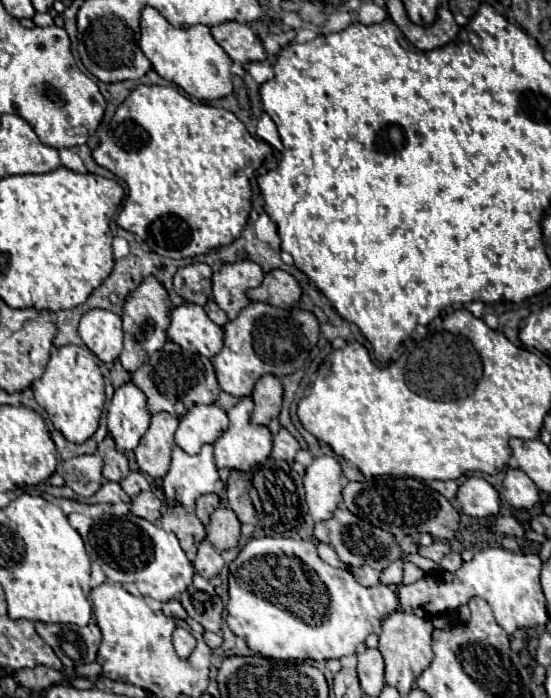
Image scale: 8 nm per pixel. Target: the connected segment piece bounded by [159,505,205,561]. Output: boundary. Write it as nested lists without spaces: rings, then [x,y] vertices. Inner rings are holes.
[[[167,505],[159,517],[159,525],[165,527],[165,531],[173,531],[177,535],[183,551],[193,561],[199,543],[205,539],[203,523],[195,515],[187,513],[181,505]]]

